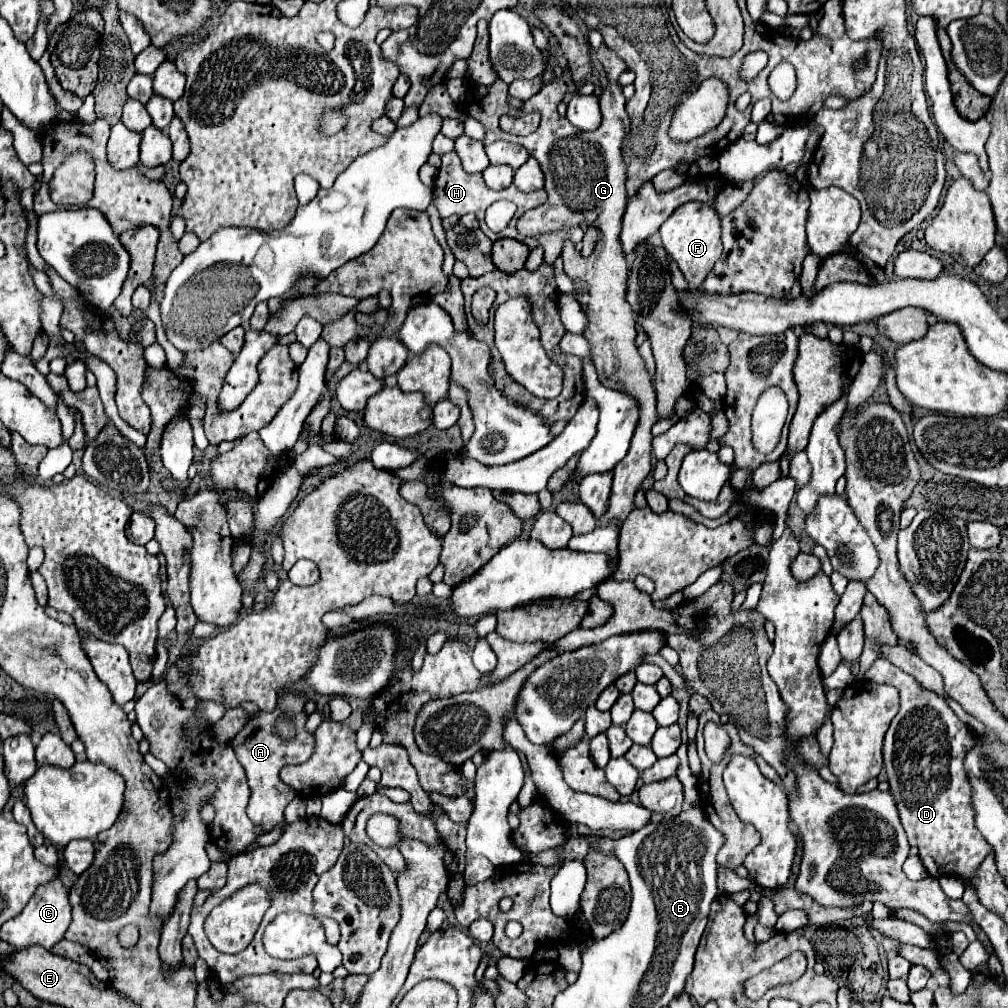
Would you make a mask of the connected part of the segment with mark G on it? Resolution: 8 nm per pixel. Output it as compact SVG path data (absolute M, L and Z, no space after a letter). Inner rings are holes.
M606 44L596 50L600 64L606 70L608 86L602 94L602 124L594 132L580 132L576 126L572 126L566 118L560 118L556 112L556 106L562 102L566 84L562 80L552 80L550 84L544 84L542 90L524 102L520 110L512 110L508 106L508 86L502 80L496 80L490 88L470 88L470 102L466 102L466 108L470 104L470 114L480 120L486 128L484 144L492 144L496 140L508 140L514 144L524 146L530 156L534 156L540 162L540 168L546 178L544 190L548 192L548 200L534 208L524 212L518 218L518 232L522 236L542 236L546 232L558 232L566 230L570 226L596 226L598 228L598 248L592 252L590 258L582 258L576 252L576 244L572 240L564 240L562 244L562 260L566 274L576 280L578 284L578 302L584 314L588 316L588 326L584 330L584 338L590 342L590 356L598 370L598 380L614 388L618 392L624 392L632 396L638 402L640 418L630 442L630 450L626 458L614 468L614 482L612 482L612 500L610 508L600 520L600 524L608 524L608 520L618 518L620 522L634 510L634 494L640 488L642 480L648 476L652 464L652 426L658 420L656 412L656 390L652 386L652 378L648 376L648 370L644 366L644 360L638 352L638 346L634 342L636 338L636 320L630 304L624 300L624 284L628 278L628 262L622 254L620 244L620 230L622 230L622 216L626 210L626 164L622 154L622 140L630 132L630 118L626 114L626 98L622 94L622 86L618 84L618 76L628 70L626 62L616 56L614 50L610 50ZM538 110L542 114L542 122L534 134L528 136L514 136L500 130L498 120L502 114L520 116L526 112Z

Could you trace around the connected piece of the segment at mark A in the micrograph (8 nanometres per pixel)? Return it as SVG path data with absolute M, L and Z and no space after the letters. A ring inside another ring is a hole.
M282 688L278 692L278 704L276 704L276 708L272 712L260 710L256 716L250 716L248 722L246 722L246 726L232 740L232 748L234 748L240 764L246 770L248 784L250 784L250 790L252 790L252 798L250 798L250 804L248 804L246 812L254 820L254 824L260 824L266 832L272 830L276 824L284 822L284 808L296 796L296 792L280 780L278 772L286 764L305 763L314 754L314 736L306 730L306 720L308 720L308 714L304 710L306 700L308 698L306 698L304 692ZM282 714L292 716L294 724L296 724L296 730L298 730L296 738L290 740L290 742L282 742L274 734L274 724L276 724L276 720Z

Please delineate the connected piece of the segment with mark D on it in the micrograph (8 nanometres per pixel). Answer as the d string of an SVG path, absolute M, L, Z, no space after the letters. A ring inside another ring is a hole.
M878 658L864 678L892 684L900 692L900 712L884 738L884 768L908 842L920 850L920 860L930 876L952 874L972 880L984 854L992 852L974 826L972 786L964 770L964 756L976 746L972 730L958 720L944 698L922 688L886 658Z

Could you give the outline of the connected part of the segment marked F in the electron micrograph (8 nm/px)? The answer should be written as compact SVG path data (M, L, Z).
M686 202L686 204L682 204L680 208L676 208L676 212L672 212L672 216L660 228L664 248L668 250L672 260L682 270L684 278L694 288L698 288L704 282L704 278L708 276L708 272L714 268L714 264L720 258L720 252L722 252L720 234L722 234L720 216L718 216L716 208L708 202Z

